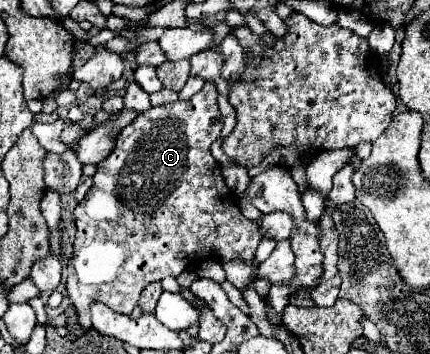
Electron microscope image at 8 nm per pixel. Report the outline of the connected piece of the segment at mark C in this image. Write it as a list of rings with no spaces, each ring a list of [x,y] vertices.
[[[206,82],[190,100],[178,100],[138,114],[134,122],[118,134],[112,154],[98,164],[92,188],[74,210],[78,232],[66,280],[78,324],[84,330],[90,326],[90,304],[94,300],[104,302],[120,314],[130,314],[138,304],[142,288],[164,276],[178,276],[196,256],[214,256],[220,262],[234,258],[244,262],[254,260],[254,252],[262,240],[260,226],[240,212],[236,194],[226,186],[210,154],[210,144],[222,130],[222,114],[216,96],[216,86]]]

